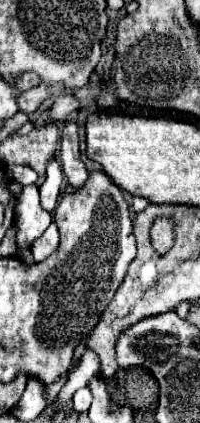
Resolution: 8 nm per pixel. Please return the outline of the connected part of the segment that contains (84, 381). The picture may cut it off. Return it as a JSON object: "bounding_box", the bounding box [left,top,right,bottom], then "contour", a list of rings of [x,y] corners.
{"bounding_box":[56,349,102,405],"contour":[[[86,349],[78,361],[78,367],[70,373],[70,377],[68,377],[66,385],[62,387],[60,395],[56,397],[56,401],[60,405],[66,405],[70,401],[72,393],[76,393],[80,387],[86,387],[94,377],[102,377],[102,367],[98,365],[98,357],[94,357],[94,353],[90,353]]]}

